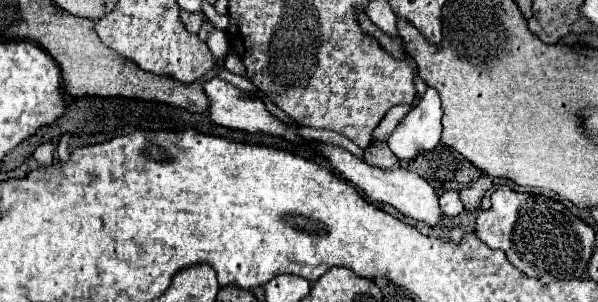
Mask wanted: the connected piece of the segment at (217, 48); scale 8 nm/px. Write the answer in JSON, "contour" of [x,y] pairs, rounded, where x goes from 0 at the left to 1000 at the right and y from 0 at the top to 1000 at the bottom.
{"contour":[[[360,99],[353,119],[349,119],[349,139],[346,139],[353,179],[356,179],[358,222],[375,225],[368,219],[370,199],[380,185],[383,172],[383,132],[380,132],[380,113],[373,99]]]}

